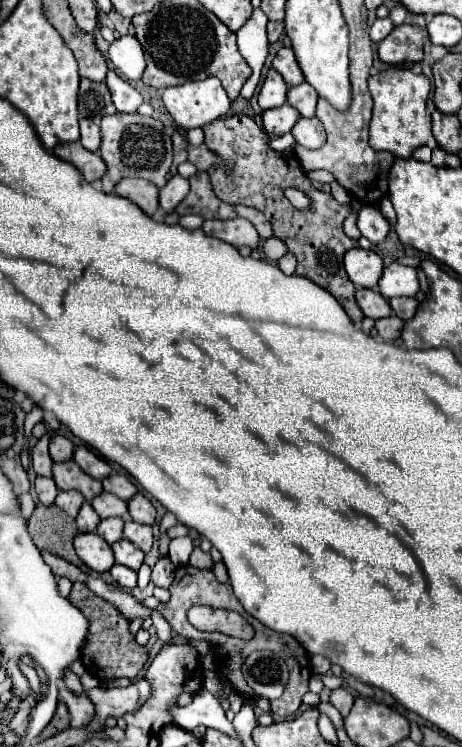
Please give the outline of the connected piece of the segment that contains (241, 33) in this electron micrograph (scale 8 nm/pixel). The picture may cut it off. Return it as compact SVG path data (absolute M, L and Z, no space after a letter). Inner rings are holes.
M255 9L251 19L237 31L237 41L243 43L243 57L251 67L252 73L247 83L243 85L243 97L251 99L255 92L255 87L261 77L261 69L269 51L269 41L267 41L267 15L261 9Z

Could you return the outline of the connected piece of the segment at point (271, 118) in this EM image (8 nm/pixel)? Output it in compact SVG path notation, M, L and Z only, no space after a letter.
M289 103L275 107L275 109L267 109L263 111L263 127L271 137L281 137L285 133L289 133L295 125L295 121L299 119L299 111L293 109Z

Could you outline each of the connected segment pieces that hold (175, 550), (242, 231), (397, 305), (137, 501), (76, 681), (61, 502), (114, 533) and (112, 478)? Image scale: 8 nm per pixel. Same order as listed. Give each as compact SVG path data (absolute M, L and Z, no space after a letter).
M181 537L181 539L173 539L171 547L169 547L169 559L175 567L183 565L189 561L189 555L193 551L193 541L191 537Z
M235 217L235 219L227 219L227 221L205 220L203 231L207 231L211 237L217 237L233 247L241 247L241 245L257 247L257 243L259 243L257 229L251 225L251 221L247 221L243 217Z
M395 297L389 303L391 303L395 315L401 317L403 321L409 321L417 311L417 299L411 299L411 297Z
M137 493L131 501L129 501L129 515L133 521L137 523L145 523L145 525L153 525L155 523L155 507L151 505L151 501L147 497L143 497L141 493Z
M70 669L65 670L63 681L66 683L65 686L74 693L79 694L83 692L79 677L71 672Z
M59 491L57 499L55 499L55 505L59 509L63 509L69 517L77 517L79 507L81 507L83 501L85 499L83 499L83 495L79 491Z
M103 519L95 529L95 533L103 537L109 545L113 545L119 539L123 539L123 523L125 523L123 519Z
M113 473L109 477L103 479L103 489L123 501L129 501L135 493L137 493L137 487L135 483L131 483L125 475L119 475L119 473Z

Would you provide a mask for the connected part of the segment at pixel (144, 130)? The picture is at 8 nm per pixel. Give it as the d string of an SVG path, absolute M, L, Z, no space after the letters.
M115 113L101 121L101 157L107 163L107 173L103 175L103 191L113 193L113 187L125 177L141 177L153 181L157 187L165 185L165 175L169 173L173 149L169 129L155 117L143 117L139 113Z

